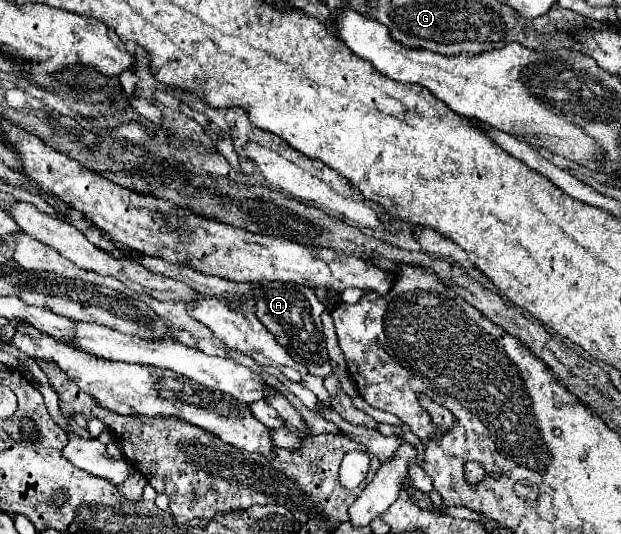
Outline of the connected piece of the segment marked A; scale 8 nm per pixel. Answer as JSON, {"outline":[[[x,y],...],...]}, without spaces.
{"outline":[[[112,241],[114,247],[118,251],[122,251],[128,259],[140,263],[142,267],[154,271],[154,273],[164,273],[172,279],[180,279],[184,281],[186,285],[194,287],[196,291],[202,291],[206,295],[214,295],[222,301],[228,303],[228,307],[232,309],[238,309],[240,305],[244,305],[246,301],[254,301],[256,305],[256,317],[262,321],[262,325],[272,333],[276,335],[276,341],[286,347],[286,351],[290,351],[290,355],[294,359],[298,359],[298,363],[302,363],[310,375],[316,375],[316,377],[326,377],[330,375],[332,367],[330,367],[330,359],[328,359],[328,353],[326,353],[326,343],[324,343],[324,333],[322,333],[322,321],[320,321],[320,315],[326,311],[324,303],[314,295],[314,289],[310,287],[300,287],[300,285],[294,285],[294,283],[234,283],[234,281],[228,281],[228,279],[222,279],[222,277],[214,277],[214,275],[204,275],[200,271],[194,271],[192,267],[186,267],[186,265],[180,265],[180,263],[170,263],[166,259],[160,259],[160,257],[150,257],[150,255],[144,255],[144,253],[138,253],[136,249],[132,247],[126,247],[118,241]]]}

